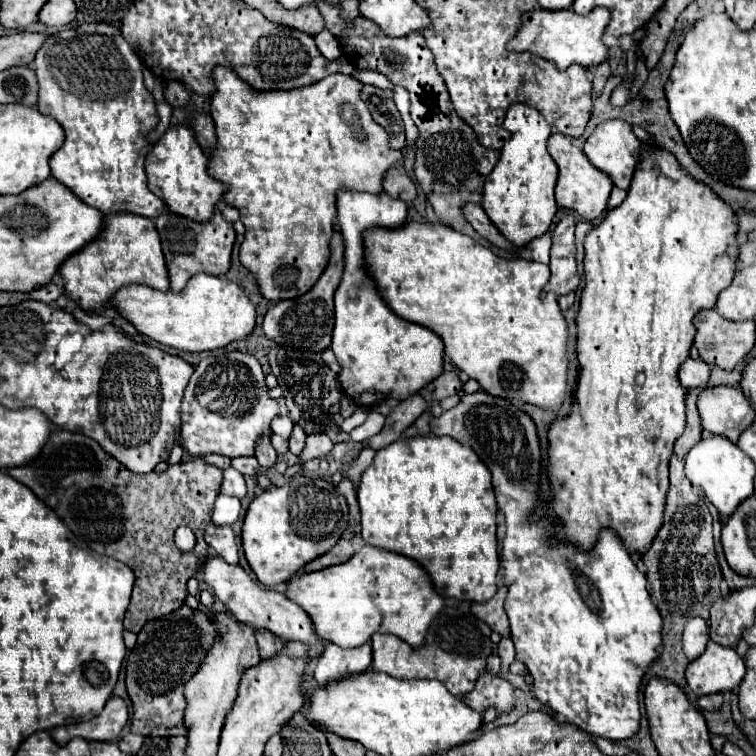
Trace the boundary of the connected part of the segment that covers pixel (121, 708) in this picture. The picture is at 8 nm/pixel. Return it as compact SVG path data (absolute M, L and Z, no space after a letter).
M111 697L105 703L105 709L101 711L99 717L87 721L85 729L77 729L79 725L69 725L67 733L71 737L83 737L87 741L113 741L121 733L129 719L129 711L123 699Z

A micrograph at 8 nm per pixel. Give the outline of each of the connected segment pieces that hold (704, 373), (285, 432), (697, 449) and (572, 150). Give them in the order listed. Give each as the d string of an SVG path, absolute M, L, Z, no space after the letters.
M685 359L679 367L679 381L685 389L701 387L705 389L709 383L709 367L701 359Z
M279 415L279 417L275 417L271 421L271 431L277 433L277 435L281 435L281 437L285 437L285 439L289 439L291 429L293 429L293 421L287 415Z
M705 433L703 439L685 457L685 473L689 481L697 485L705 493L705 497L719 509L723 519L727 519L733 513L741 499L753 495L755 463L737 447L737 443L731 443L725 437Z
M561 133L551 135L547 141L547 151L559 167L559 181L555 187L557 205L563 209L575 209L587 221L599 219L607 209L607 199L613 189L613 183L609 181L609 177L599 169L595 169L585 157L585 153L577 145L573 145L571 137L567 135L561 135Z

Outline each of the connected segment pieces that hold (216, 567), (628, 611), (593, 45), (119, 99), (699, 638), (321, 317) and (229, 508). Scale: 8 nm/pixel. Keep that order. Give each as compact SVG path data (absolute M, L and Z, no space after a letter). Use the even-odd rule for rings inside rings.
M207 555L203 559L203 581L209 585L209 589L215 593L215 597L227 607L227 611L233 613L233 617L241 623L247 623L255 629L269 629L277 637L285 641L301 641L309 645L309 657L311 661L317 659L325 647L325 643L317 637L313 631L313 623L309 615L291 599L287 599L283 593L277 593L273 589L265 589L257 581L253 581L239 565L227 563L219 555Z
M477 391L473 395L463 395L461 401L445 411L441 417L435 417L431 421L431 429L435 435L447 435L447 437L453 437L455 441L463 443L463 445L469 445L477 455L479 459L487 465L487 469L491 471L493 475L493 491L495 491L495 497L497 497L497 505L499 509L503 511L505 515L505 525L507 525L507 535L503 539L503 559L501 559L501 565L503 565L503 583L507 585L509 593L507 593L507 599L505 599L505 611L509 615L509 621L511 621L511 639L515 643L515 651L517 651L517 659L523 661L529 669L529 673L533 675L535 683L535 697L549 705L555 713L563 715L569 723L577 725L579 729L595 735L595 737L603 737L603 739L609 739L609 741L623 741L623 739L631 739L637 731L639 731L639 721L641 721L641 713L639 713L639 685L641 685L641 679L643 675L647 673L647 669L657 661L659 657L659 649L663 645L663 639L661 639L661 629L663 629L663 619L659 615L659 609L651 603L651 595L647 591L647 579L645 575L639 573L639 569L635 567L635 563L631 561L631 555L627 553L627 549L621 545L621 539L615 537L615 533L611 529L603 529L601 535L599 535L599 541L595 545L593 551L589 553L581 553L577 551L575 547L569 547L565 543L557 543L557 545L551 545L547 533L549 531L557 531L561 525L549 517L541 517L539 521L531 521L533 519L533 509L537 507L537 481L539 481L539 473L541 473L541 451L539 451L539 439L537 439L537 433L535 433L535 425L533 421L527 417L527 413L519 411L517 407L509 405L505 399L501 397L493 397L485 391Z
M595 7L587 15L577 15L571 9L533 9L529 13L521 13L521 27L517 35L507 43L509 51L529 51L533 55L541 55L547 61L553 61L559 69L567 69L577 63L583 67L599 65L607 59L607 47L603 45L603 31L609 23L609 11L605 7Z
M85 23L73 29L61 29L45 39L45 43L35 55L33 65L39 79L37 109L43 115L57 119L61 127L65 129L65 143L57 153L53 153L49 161L51 175L59 183L69 187L81 201L99 209L101 213L127 211L127 213L135 213L149 219L159 217L165 211L165 203L149 191L145 169L143 169L143 161L147 153L151 151L147 137L157 127L159 117L155 111L153 95L143 85L141 61L137 53L129 47L129 43L123 39L121 31L107 23ZM59 73L67 73L71 81L61 79ZM85 87L91 87L87 89L91 91L89 97L83 97Z
M701 617L689 619L689 623L685 625L685 633L683 633L683 651L689 657L689 661L693 661L695 657L699 657L709 641L709 633L707 633L707 623Z
M335 223L335 233L331 239L331 259L327 269L323 271L323 275L319 277L319 281L315 283L315 287L305 293L303 297L291 299L291 301L279 301L275 303L263 321L263 331L269 339L281 343L281 345L295 345L299 349L309 349L315 353L321 353L323 349L327 349L331 345L331 331L333 331L333 293L341 281L343 275L343 235L339 231L339 225Z
M219 493L215 499L215 509L213 509L213 523L215 525L233 525L239 517L241 503L237 497L223 495Z

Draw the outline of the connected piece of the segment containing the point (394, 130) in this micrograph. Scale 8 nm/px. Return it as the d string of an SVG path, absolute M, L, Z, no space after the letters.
M363 85L361 99L367 103L373 119L387 131L389 147L401 149L405 145L405 129L403 129L403 119L393 103L393 91L377 89L373 85Z

